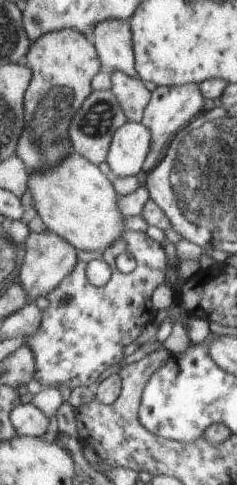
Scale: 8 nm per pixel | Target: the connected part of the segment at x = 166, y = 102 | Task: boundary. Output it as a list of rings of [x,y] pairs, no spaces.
[[[187,83],[179,86],[163,86],[156,87],[152,91],[149,104],[145,107],[141,122],[149,128],[153,134],[153,142],[151,152],[148,153],[148,160],[145,161],[144,170],[149,172],[160,164],[161,156],[163,156],[163,146],[167,146],[169,138],[185,124],[189,122],[193,116],[199,116],[201,108],[203,108],[204,94],[200,84]]]

